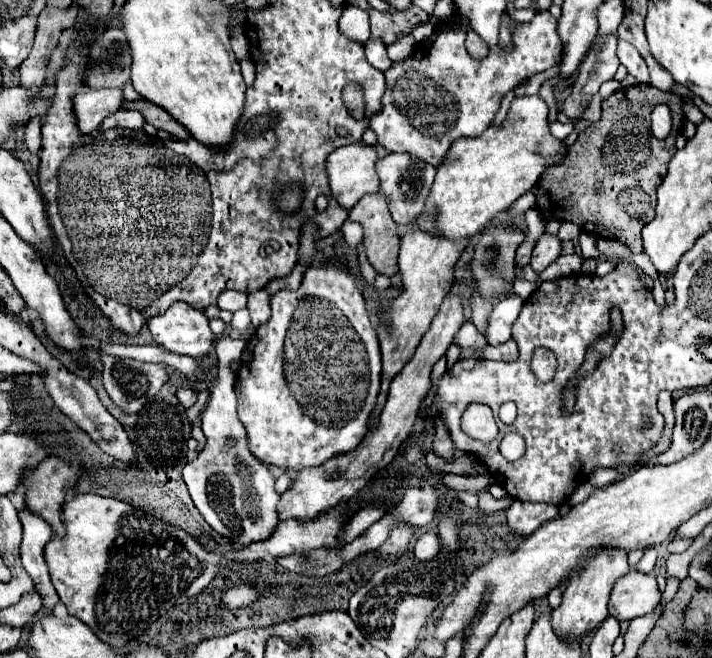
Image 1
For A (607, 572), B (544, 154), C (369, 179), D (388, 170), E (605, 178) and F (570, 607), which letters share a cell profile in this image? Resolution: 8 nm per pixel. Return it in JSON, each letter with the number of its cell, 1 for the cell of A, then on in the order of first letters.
{"A":1,"B":2,"C":3,"D":4,"E":5,"F":1}

